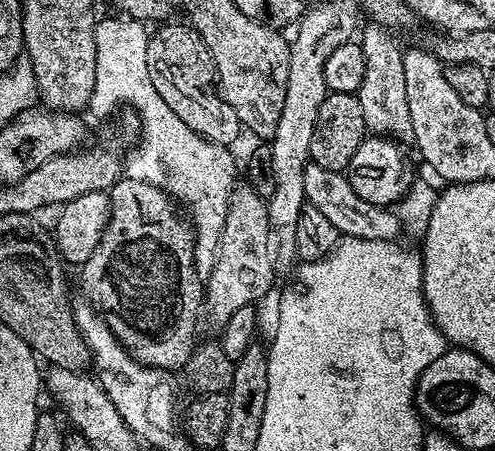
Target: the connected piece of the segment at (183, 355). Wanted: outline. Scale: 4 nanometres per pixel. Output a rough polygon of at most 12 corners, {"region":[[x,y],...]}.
{"region":[[122,176],[80,266],[136,361],[184,370],[203,277],[168,193]]}

